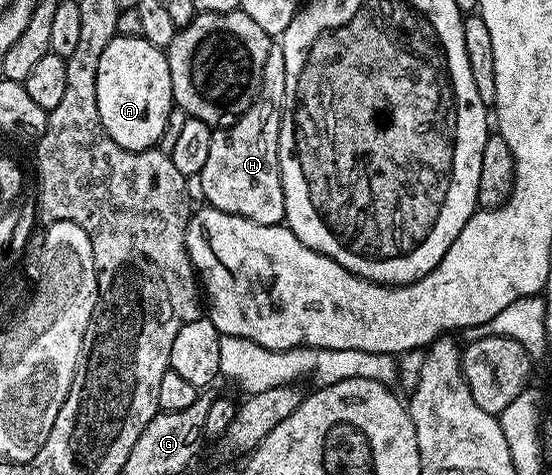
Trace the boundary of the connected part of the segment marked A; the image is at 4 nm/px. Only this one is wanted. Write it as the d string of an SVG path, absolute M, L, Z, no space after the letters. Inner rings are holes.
M117 35L98 61L98 117L124 151L155 148L174 106L167 54L142 37Z

